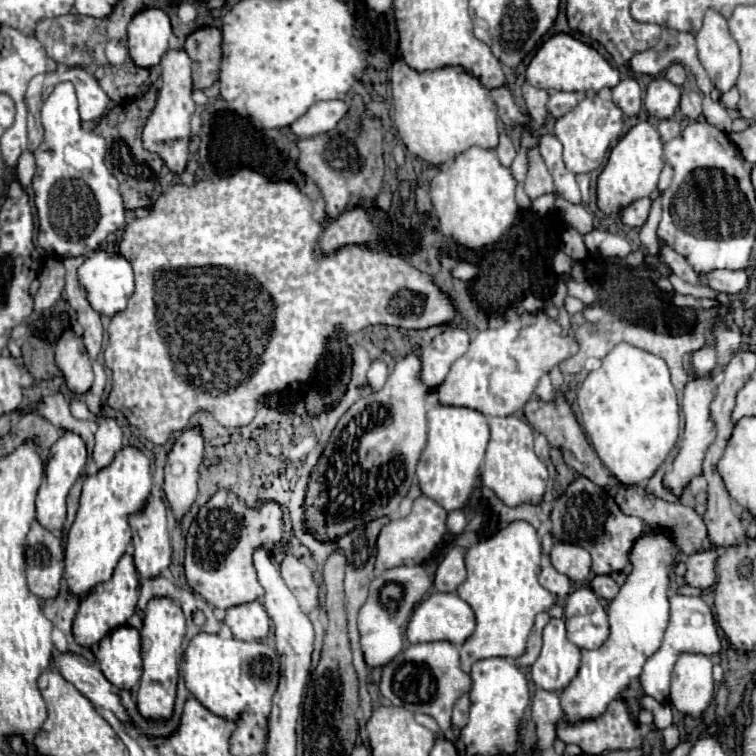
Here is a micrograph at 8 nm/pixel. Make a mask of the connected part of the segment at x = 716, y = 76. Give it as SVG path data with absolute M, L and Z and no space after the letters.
M710 8L704 16L704 24L696 34L698 58L706 68L716 90L728 92L740 72L740 50L732 34L728 32L726 18Z

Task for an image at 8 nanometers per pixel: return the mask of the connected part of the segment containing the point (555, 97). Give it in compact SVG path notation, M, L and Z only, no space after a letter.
M552 92L548 100L548 112L554 118L560 118L578 104L578 98L580 98L578 92Z

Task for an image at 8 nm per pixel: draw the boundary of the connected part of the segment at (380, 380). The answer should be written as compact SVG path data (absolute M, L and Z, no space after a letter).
M374 360L370 370L368 370L368 384L372 386L372 390L380 390L384 386L388 378L388 366L382 360Z

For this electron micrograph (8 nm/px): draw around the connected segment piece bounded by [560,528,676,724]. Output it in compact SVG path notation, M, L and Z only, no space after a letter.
M666 530L644 532L634 540L630 550L632 572L626 582L620 586L618 596L608 606L610 636L596 650L582 652L582 664L572 680L572 684L562 690L560 704L566 716L566 722L574 724L576 720L588 720L600 716L604 708L620 696L626 686L640 676L644 660L660 648L666 626L668 626L668 590L670 590L670 570L676 564L676 544Z

